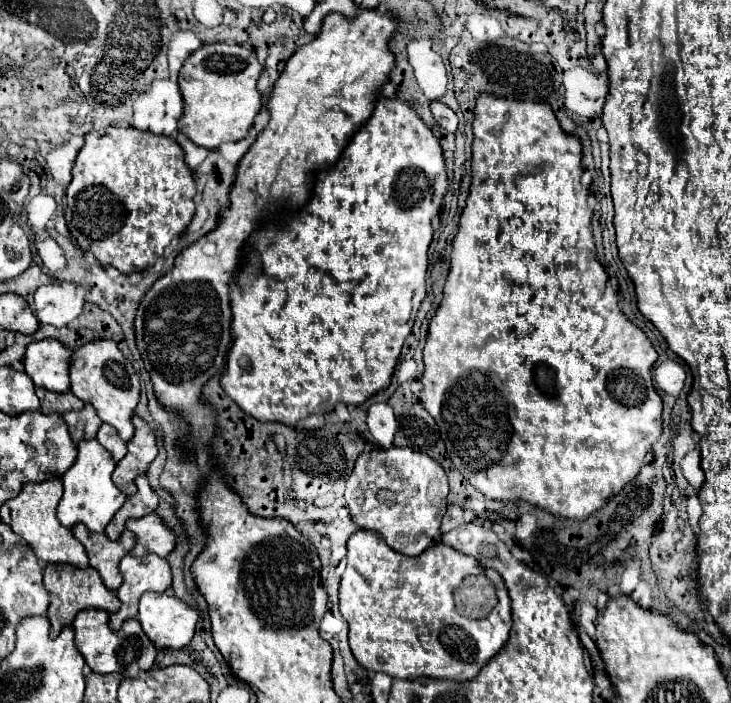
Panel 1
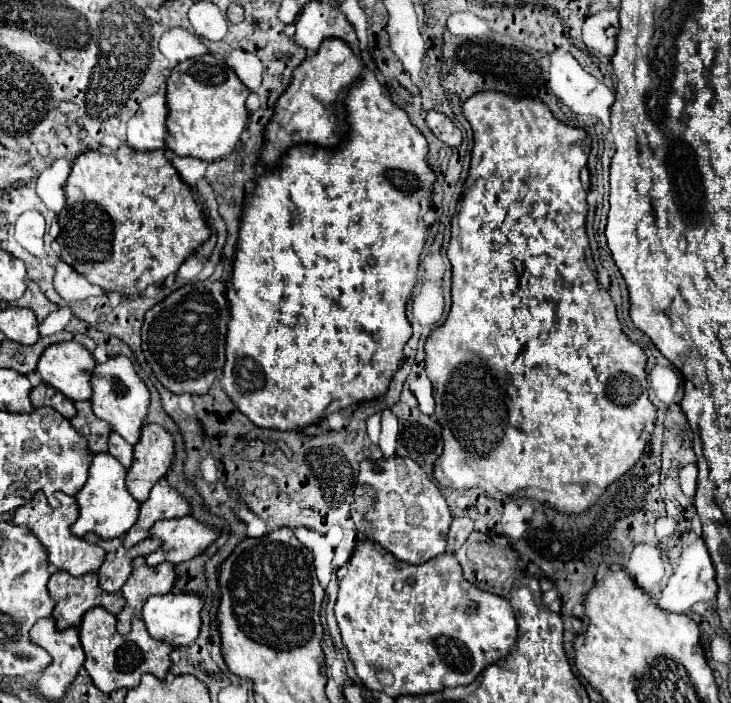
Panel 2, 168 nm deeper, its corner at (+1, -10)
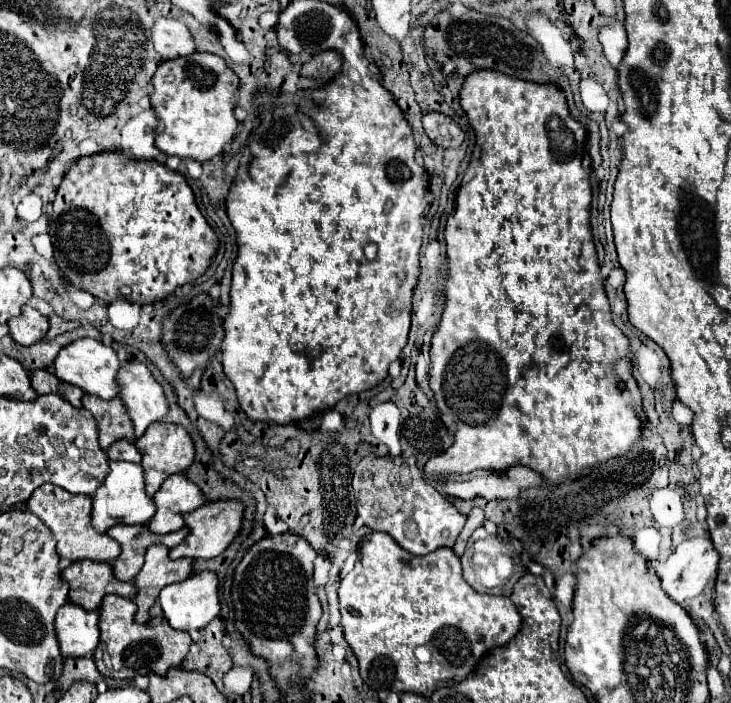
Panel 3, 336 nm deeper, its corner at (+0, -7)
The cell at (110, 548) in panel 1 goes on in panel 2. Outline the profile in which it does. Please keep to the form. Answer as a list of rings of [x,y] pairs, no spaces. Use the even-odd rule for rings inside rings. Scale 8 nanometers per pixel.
[[[86,534],[84,536],[86,542],[96,544],[100,548],[104,548],[106,556],[102,566],[98,568],[98,582],[100,588],[108,594],[116,594],[120,592],[120,588],[126,584],[130,572],[132,572],[132,560],[138,556],[146,556],[150,552],[154,552],[158,548],[158,542],[154,542],[154,538],[146,538],[142,542],[138,542],[132,548],[124,548],[120,538],[114,540],[100,540],[96,534]]]

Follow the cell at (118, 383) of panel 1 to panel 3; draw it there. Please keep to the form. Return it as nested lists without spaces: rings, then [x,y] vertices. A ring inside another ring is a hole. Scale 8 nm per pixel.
[[[129,361],[129,365],[121,367],[119,385],[119,395],[135,423],[135,437],[141,437],[151,423],[165,419],[169,403],[161,383],[151,375],[147,365]]]

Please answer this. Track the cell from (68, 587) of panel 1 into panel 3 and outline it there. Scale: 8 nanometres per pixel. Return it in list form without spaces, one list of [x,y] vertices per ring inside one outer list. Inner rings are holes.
[[[75,561],[63,573],[63,579],[69,583],[69,601],[85,607],[87,611],[99,609],[105,595],[115,593],[127,599],[137,595],[137,587],[133,581],[119,581],[113,575],[113,567],[101,561]]]

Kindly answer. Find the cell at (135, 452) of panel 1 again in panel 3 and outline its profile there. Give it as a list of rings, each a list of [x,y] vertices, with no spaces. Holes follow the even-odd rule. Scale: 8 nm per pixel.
[[[153,423],[147,427],[145,435],[135,441],[135,447],[139,449],[143,461],[143,471],[145,471],[145,483],[147,483],[147,493],[155,495],[161,487],[161,483],[171,475],[171,473],[181,473],[185,471],[195,457],[195,447],[189,437],[189,433],[181,425],[173,423]]]

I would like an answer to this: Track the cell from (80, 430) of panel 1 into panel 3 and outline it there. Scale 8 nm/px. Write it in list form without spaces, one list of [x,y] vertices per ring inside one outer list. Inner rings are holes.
[[[83,395],[83,407],[89,409],[99,421],[99,445],[107,449],[117,439],[127,439],[129,443],[135,443],[131,417],[127,415],[127,409],[119,397],[103,401],[95,395]]]

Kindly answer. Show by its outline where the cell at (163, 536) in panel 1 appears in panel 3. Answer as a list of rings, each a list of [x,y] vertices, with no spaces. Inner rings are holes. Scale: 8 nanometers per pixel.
[[[219,499],[219,501],[209,501],[203,507],[199,507],[197,511],[193,511],[191,515],[187,515],[187,527],[189,527],[189,535],[183,543],[179,543],[177,547],[171,549],[171,557],[191,557],[191,559],[213,559],[217,555],[221,555],[231,541],[239,535],[241,531],[241,521],[243,521],[243,513],[245,513],[245,505],[237,499]]]

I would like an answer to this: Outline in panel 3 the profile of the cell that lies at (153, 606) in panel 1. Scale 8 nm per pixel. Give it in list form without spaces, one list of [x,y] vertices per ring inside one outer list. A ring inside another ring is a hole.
[[[201,571],[193,573],[189,579],[181,583],[167,585],[161,595],[159,595],[159,605],[165,611],[165,619],[169,621],[171,627],[181,629],[181,631],[193,631],[193,629],[203,629],[209,621],[213,621],[219,611],[221,611],[221,601],[219,601],[219,577],[213,571]]]

